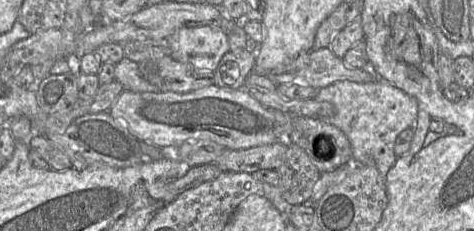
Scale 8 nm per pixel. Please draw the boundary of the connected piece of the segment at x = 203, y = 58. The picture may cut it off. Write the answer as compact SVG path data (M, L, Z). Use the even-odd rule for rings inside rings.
M215 26L184 27L173 33L167 39L170 56L181 63L197 70L214 72L222 57L230 51L228 36L225 31Z

